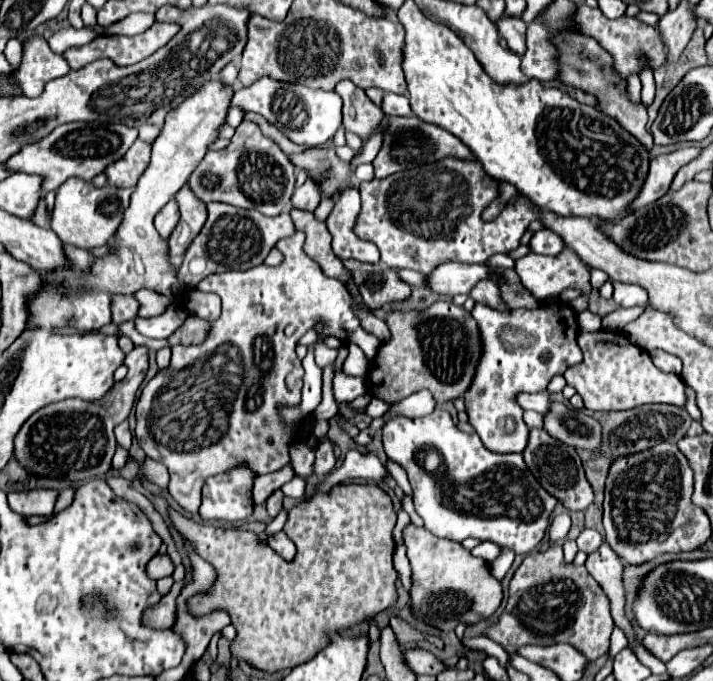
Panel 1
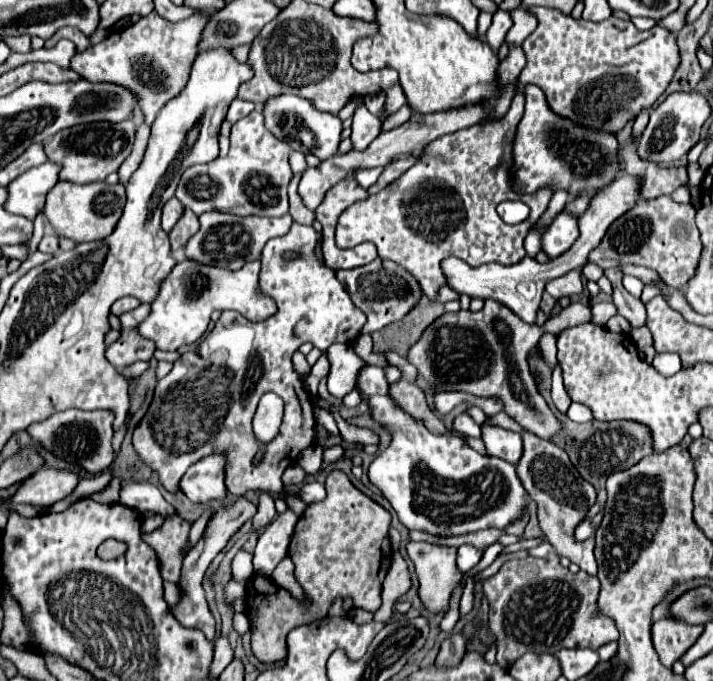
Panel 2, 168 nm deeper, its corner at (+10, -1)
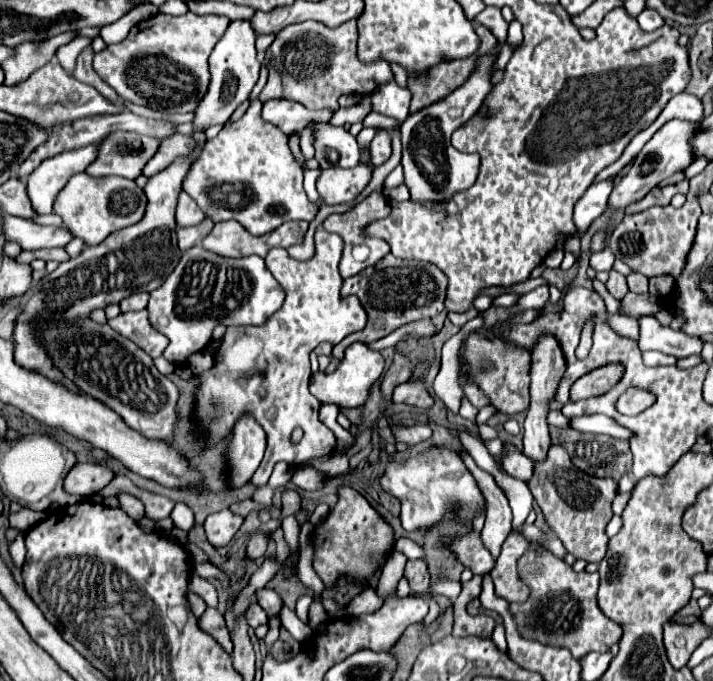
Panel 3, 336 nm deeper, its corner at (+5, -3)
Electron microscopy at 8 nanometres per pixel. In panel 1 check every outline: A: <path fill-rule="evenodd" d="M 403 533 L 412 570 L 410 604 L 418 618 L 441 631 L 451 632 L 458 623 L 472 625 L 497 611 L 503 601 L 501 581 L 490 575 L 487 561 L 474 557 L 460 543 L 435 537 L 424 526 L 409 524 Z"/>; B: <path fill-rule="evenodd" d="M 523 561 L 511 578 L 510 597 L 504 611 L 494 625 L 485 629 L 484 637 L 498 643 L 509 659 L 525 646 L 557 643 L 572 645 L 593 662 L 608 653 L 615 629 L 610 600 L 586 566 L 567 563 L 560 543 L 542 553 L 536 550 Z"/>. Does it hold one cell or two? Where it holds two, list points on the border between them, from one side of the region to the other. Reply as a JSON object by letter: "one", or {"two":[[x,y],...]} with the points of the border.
{"A":"one","B":"one"}

